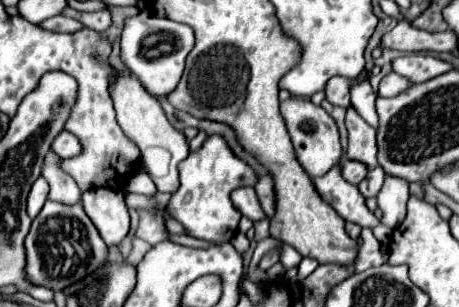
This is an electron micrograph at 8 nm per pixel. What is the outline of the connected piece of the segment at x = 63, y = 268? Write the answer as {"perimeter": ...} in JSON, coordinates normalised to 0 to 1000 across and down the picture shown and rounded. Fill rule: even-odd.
{"perimeter":[[[115,651],[98,658],[98,678],[85,691],[85,704],[72,717],[68,749],[54,775],[54,906],[63,925],[98,932],[107,945],[142,945],[150,925],[163,925],[168,912],[185,912],[185,899],[198,899],[207,879],[216,879],[233,853],[233,795],[224,795],[211,743],[185,697],[176,664],[124,664]]]}

